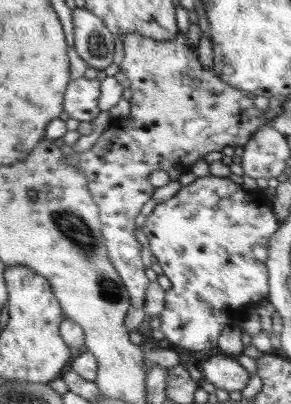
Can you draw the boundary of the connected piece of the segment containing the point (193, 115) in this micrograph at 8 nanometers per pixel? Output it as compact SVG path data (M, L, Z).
M179 33L174 40L157 41L140 34L123 36L124 57L120 68L120 77L132 91L130 114L119 118L119 126L109 124L92 148L84 153L77 152L67 156L68 164L84 174L88 180L88 190L99 210L100 232L106 240L109 260L124 283L129 295L130 306L142 308L145 291L150 281L145 274L145 266L140 257L141 244L136 239L134 218L140 214L142 206L152 198L154 188L149 175L154 170L168 172L171 180L178 180L180 174L190 171L194 163L206 154L213 157L226 146L244 146L262 125L269 124L266 111L254 106L246 94L228 86L215 74L213 66L203 68L199 62L198 48L191 48L184 34Z

